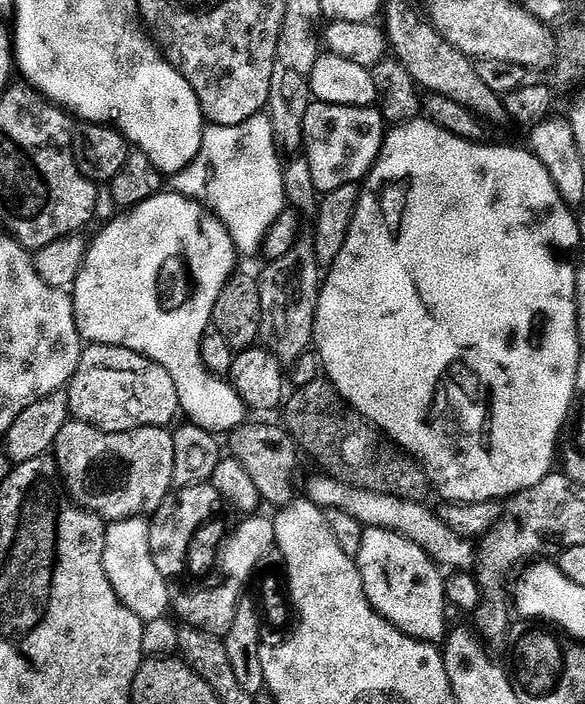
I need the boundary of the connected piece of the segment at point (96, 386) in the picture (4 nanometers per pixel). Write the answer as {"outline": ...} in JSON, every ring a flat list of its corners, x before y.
{"outline":[[89,343,87,347,81,351,80,361,78,362,78,370,72,376,72,381,67,386,68,394,68,410,69,413,79,423,90,424,93,428,100,429,101,432,132,432,135,428,168,428,171,425,171,420,175,416,181,415,180,411,180,399,178,398,178,390,176,389,176,376,173,373,168,372,160,364,154,363,153,360,148,359,143,352,131,352,125,348,119,348,118,346,110,346,109,344,94,344]]}

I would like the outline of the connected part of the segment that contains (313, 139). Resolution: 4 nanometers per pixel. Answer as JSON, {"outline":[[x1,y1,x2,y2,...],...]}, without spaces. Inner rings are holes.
{"outline":[[311,103,303,116,301,145,317,193,327,194,346,184,361,181,379,159,385,135,383,113,375,107]]}

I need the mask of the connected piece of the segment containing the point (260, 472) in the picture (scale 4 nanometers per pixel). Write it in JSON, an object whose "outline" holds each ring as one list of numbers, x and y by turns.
{"outline":[[245,422,236,431,227,433,226,444,227,440,236,455,235,463,244,468,250,478,254,478,254,486,258,486,258,494,265,505,283,506,292,503,292,471,296,468,298,449,283,427]]}

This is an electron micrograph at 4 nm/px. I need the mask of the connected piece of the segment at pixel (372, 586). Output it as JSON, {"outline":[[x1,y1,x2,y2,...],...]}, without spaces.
{"outline":[[365,528,362,544,354,559,357,568,360,569,368,603,385,620,390,621,395,628,405,636,412,637,413,640,440,642,446,636,446,631,444,632,445,581,436,577,435,567,416,568,420,564,421,556,417,548,413,540,407,540,399,532,392,532,388,528]]}

